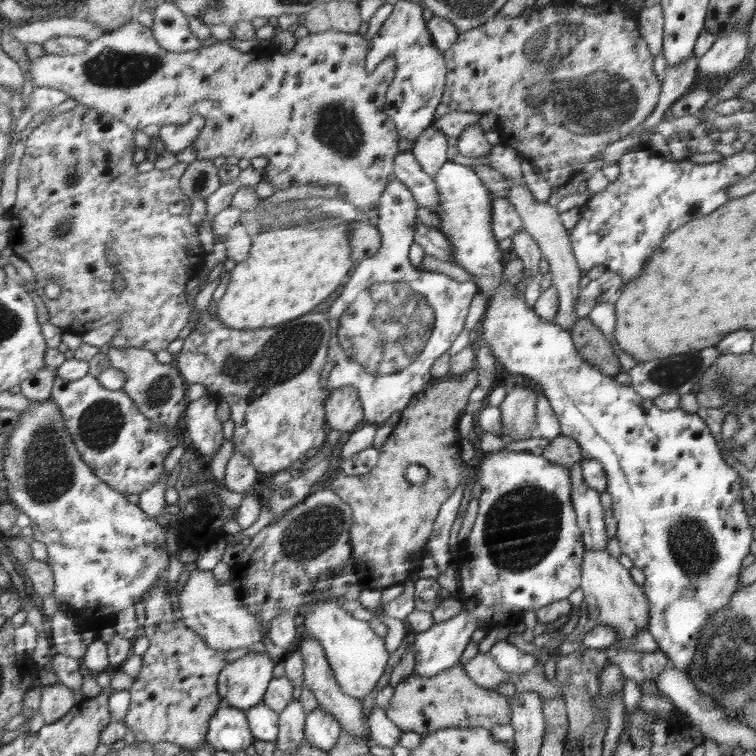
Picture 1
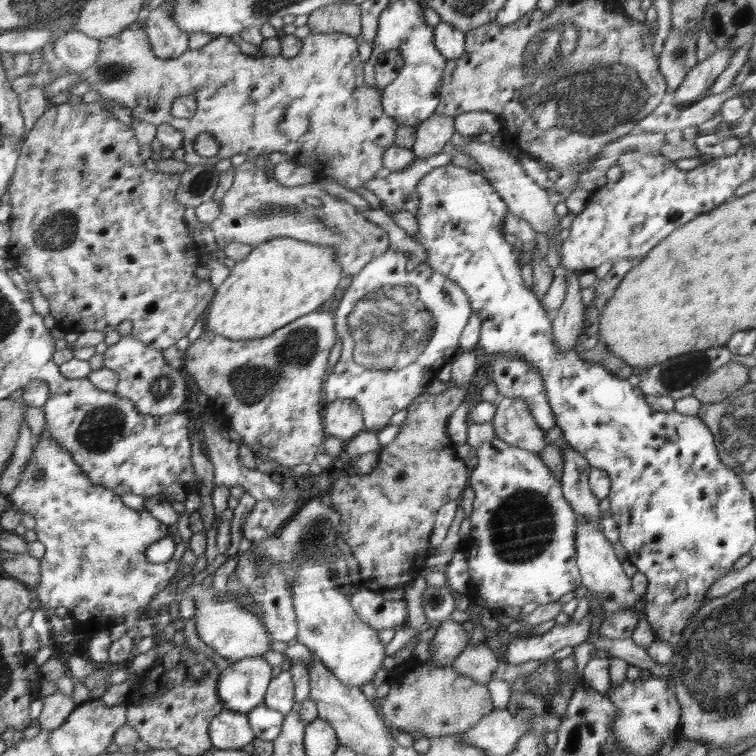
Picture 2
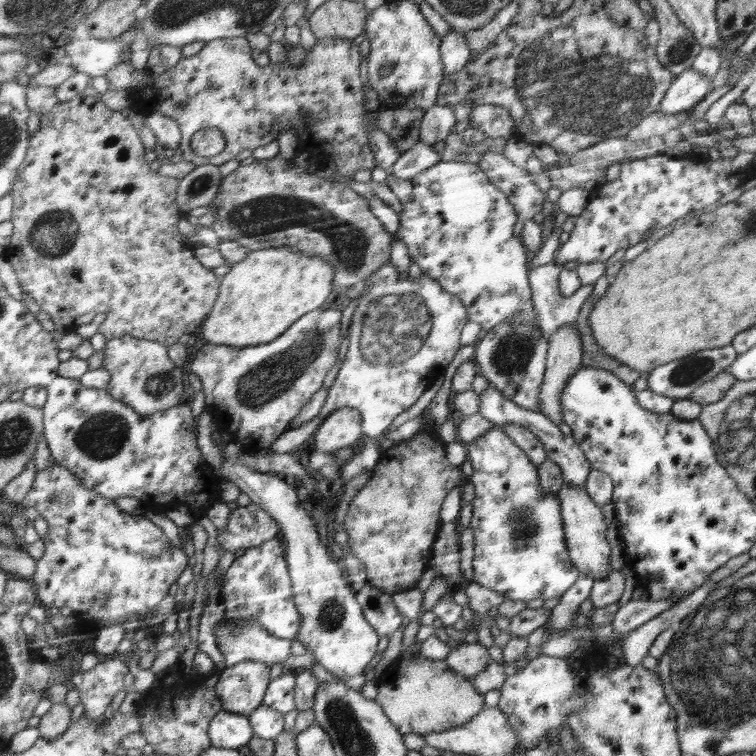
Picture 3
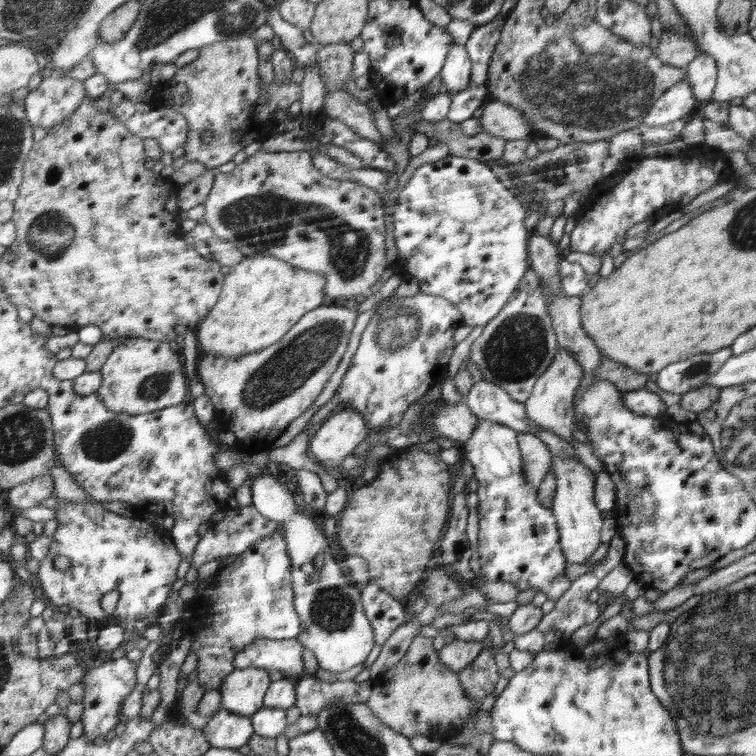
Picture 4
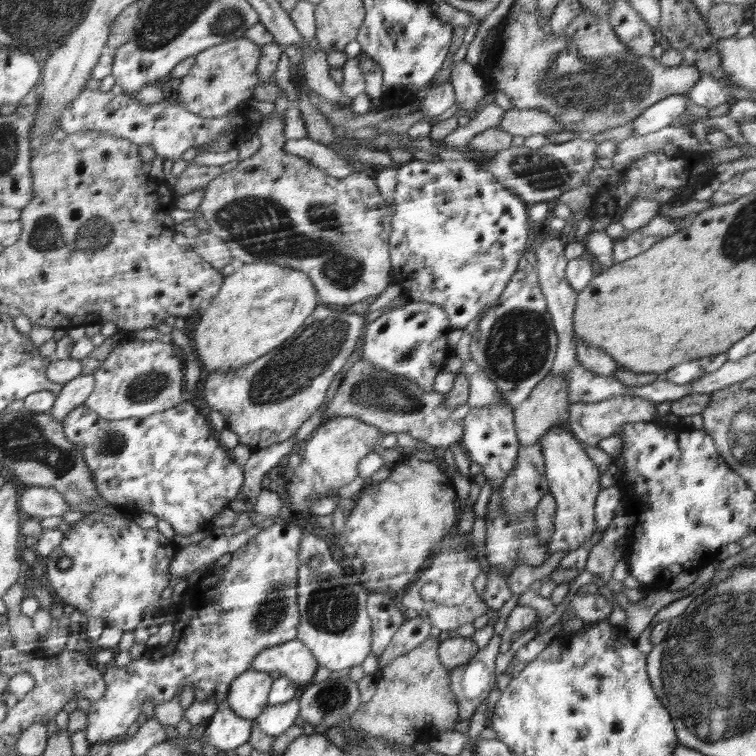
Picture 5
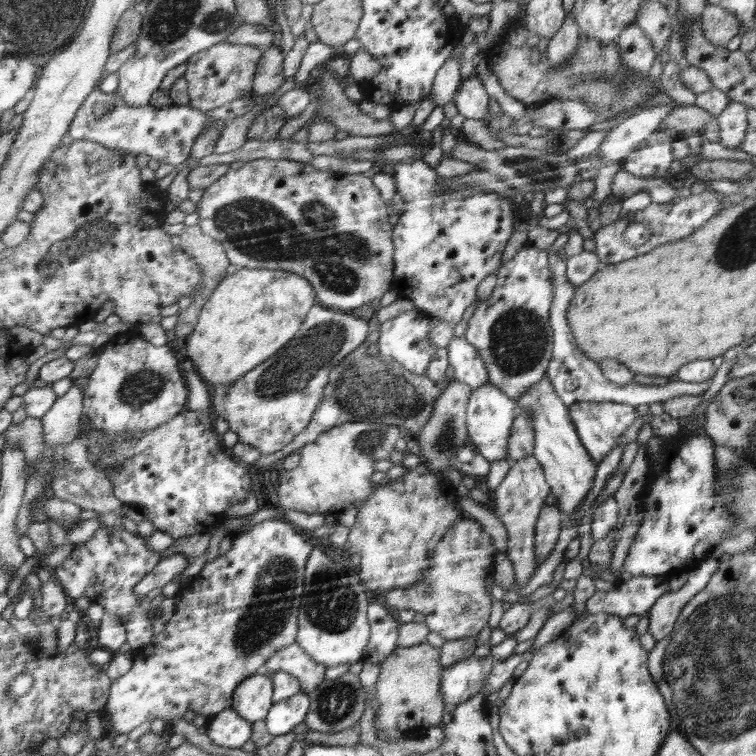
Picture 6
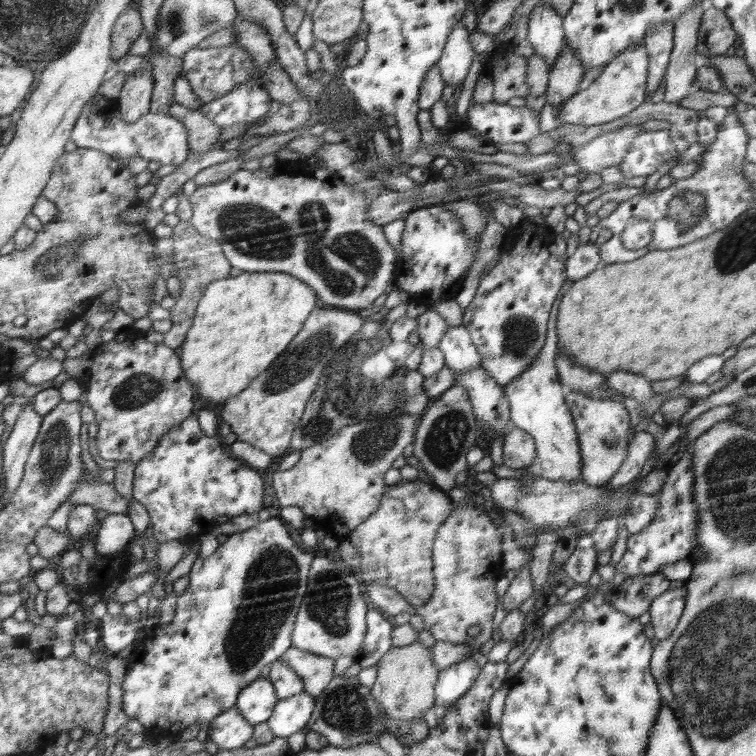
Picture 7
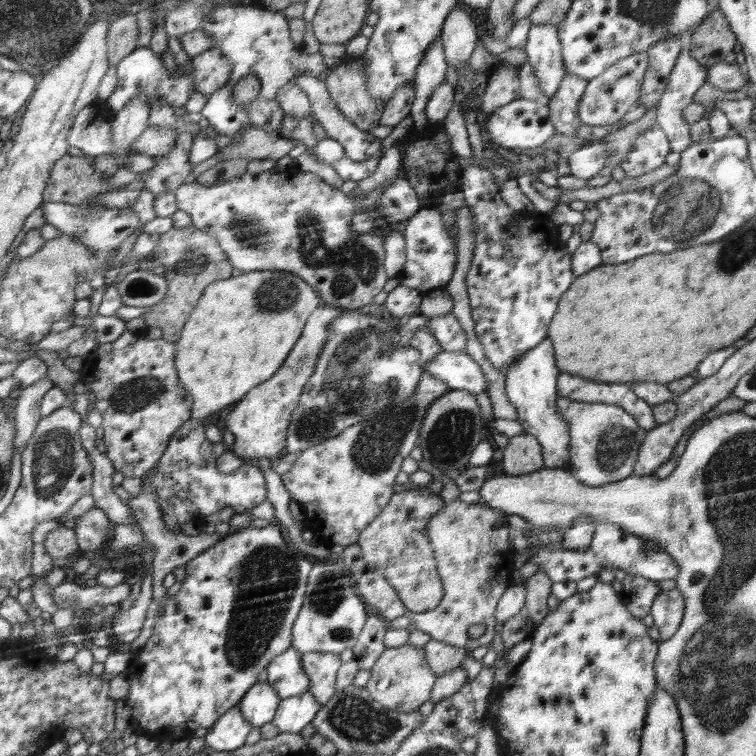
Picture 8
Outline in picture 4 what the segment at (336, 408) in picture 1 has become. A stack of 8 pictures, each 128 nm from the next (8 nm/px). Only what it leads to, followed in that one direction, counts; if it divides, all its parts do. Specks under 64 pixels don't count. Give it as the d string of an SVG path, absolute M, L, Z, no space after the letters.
M337 410L312 433L310 454L334 476L345 475L338 464L368 436L366 423L356 410Z

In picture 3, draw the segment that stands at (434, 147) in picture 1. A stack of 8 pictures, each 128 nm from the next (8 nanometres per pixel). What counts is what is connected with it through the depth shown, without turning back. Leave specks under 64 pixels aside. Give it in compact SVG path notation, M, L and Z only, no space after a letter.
M436 103L424 112L419 140L432 147L436 142L445 140L451 130L455 128L456 123L457 120L453 109Z

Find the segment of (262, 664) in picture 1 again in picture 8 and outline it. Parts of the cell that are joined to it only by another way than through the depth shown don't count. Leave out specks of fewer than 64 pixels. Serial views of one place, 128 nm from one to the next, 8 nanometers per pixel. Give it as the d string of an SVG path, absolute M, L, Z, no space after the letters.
M257 682L239 702L238 707L252 726L262 726L274 720L281 700L271 683Z

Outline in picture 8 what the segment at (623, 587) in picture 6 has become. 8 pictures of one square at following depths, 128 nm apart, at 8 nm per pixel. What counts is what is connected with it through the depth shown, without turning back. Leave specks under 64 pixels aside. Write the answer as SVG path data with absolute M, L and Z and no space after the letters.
M631 576L620 595L626 607L636 618L642 618L651 611L654 599L661 593L656 581L640 576Z

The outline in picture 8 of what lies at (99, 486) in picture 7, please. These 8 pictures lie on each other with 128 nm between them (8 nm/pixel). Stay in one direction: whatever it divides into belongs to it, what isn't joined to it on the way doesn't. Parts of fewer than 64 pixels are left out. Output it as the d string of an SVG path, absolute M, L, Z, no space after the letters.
M142 486L142 487L143 487L143 491L142 491L137 497L134 497L133 499L130 499L128 503L129 503L129 506L131 506L131 508L133 508L133 515L135 516L135 518L138 519L139 524L141 524L141 528L143 528L143 531L144 531L145 534L146 534L146 540L147 540L147 542L150 542L150 543L153 544L153 545L155 546L155 548L156 548L156 553L155 553L155 557L154 557L154 568L152 569L152 573L153 573L153 575L154 575L154 582L155 582L155 586L154 586L154 600L155 600L158 604L165 606L170 600L174 599L174 596L171 597L171 598L169 598L169 595L168 595L168 588L166 588L166 586L164 586L164 580L166 580L166 576L168 576L168 574L174 572L174 569L180 568L180 567L184 567L184 566L186 566L189 562L192 562L192 560L194 560L195 558L198 558L198 556L200 556L200 553L201 553L201 552L204 552L204 550L206 550L207 548L210 548L213 544L216 544L218 541L222 540L222 538L224 538L224 537L226 537L226 536L228 536L228 535L230 535L230 534L232 534L232 533L234 533L234 532L236 532L236 531L238 531L238 530L242 530L242 528L241 528L241 529L236 529L235 527L230 526L230 531L229 531L229 533L228 533L227 535L223 536L223 537L220 537L220 535L219 535L218 533L212 533L212 534L210 534L210 533L201 532L199 535L196 535L196 536L186 535L186 534L183 533L183 532L180 533L180 534L174 533L174 532L172 532L172 531L168 528L168 525L166 524L165 517L163 516L163 512L161 511L161 504L160 504L160 501L159 501L159 500L160 500L160 497L159 497L159 494L155 491L155 488L149 488L149 486Z

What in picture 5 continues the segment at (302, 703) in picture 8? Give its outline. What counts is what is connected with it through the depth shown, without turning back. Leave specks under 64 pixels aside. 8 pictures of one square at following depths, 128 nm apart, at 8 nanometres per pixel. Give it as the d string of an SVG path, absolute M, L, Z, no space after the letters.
M294 697L283 705L268 704L260 716L255 718L260 730L268 736L278 736L286 733L294 725L294 720L300 714L298 699Z

